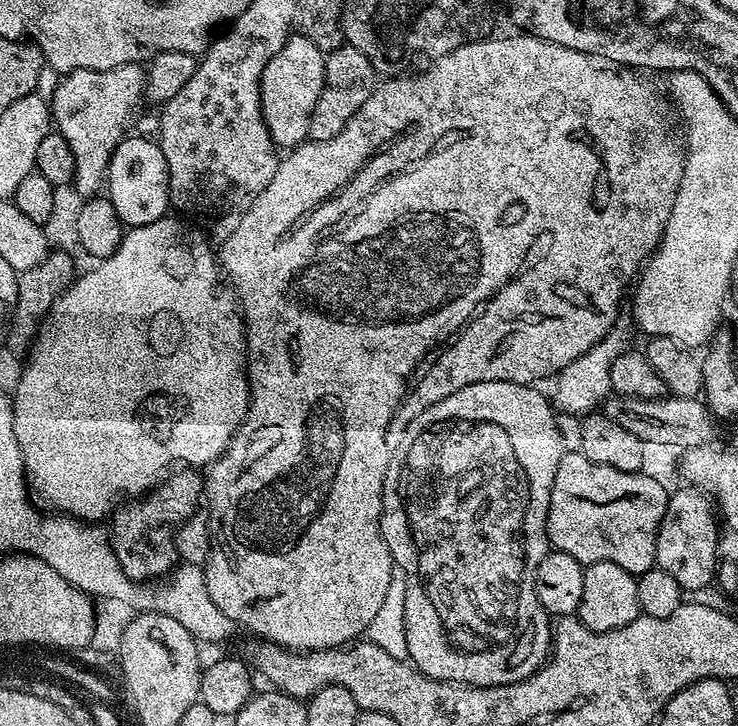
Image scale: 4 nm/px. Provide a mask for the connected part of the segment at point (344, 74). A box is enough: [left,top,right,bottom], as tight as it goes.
[308,42,378,140]

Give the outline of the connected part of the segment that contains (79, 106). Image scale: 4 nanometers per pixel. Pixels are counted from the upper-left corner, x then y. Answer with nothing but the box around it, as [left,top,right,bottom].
[50,64,145,197]

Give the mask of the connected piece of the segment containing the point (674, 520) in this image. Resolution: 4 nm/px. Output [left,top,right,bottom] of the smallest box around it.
[655,487,720,593]

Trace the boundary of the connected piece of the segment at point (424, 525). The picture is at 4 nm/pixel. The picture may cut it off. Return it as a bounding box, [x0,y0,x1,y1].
[380,382,566,688]

